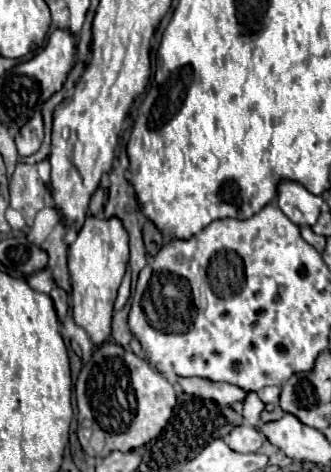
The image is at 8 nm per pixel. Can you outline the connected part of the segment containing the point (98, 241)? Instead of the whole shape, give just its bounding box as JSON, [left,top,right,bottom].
[68,215,128,349]

